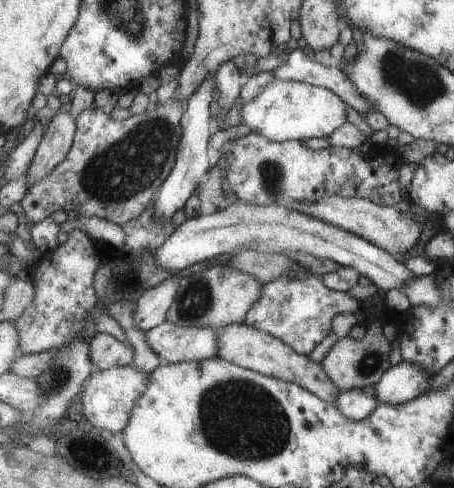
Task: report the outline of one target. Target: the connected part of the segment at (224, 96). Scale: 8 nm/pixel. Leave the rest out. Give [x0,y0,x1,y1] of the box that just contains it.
[210,60,243,132]

